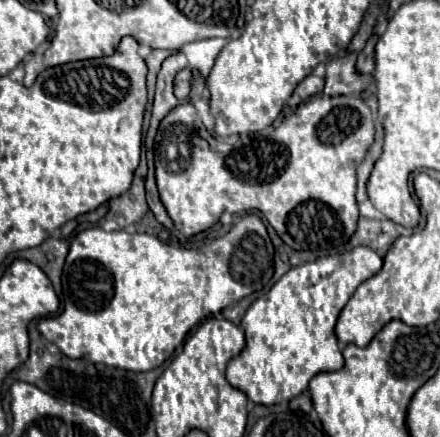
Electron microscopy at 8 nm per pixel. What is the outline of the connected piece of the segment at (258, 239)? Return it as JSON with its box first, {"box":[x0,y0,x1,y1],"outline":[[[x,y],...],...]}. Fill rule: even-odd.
{"box":[39,214,273,372],"outline":[[[257,214],[243,216],[225,236],[212,239],[199,248],[184,248],[163,242],[149,234],[127,234],[125,230],[105,232],[95,226],[79,232],[71,246],[63,268],[65,306],[61,314],[47,316],[39,322],[39,332],[51,340],[69,358],[89,358],[95,364],[107,364],[133,372],[145,372],[161,366],[187,332],[207,316],[219,314],[223,308],[241,298],[263,290],[273,276],[273,244],[265,224]],[[69,300],[81,312],[69,312]]]}

